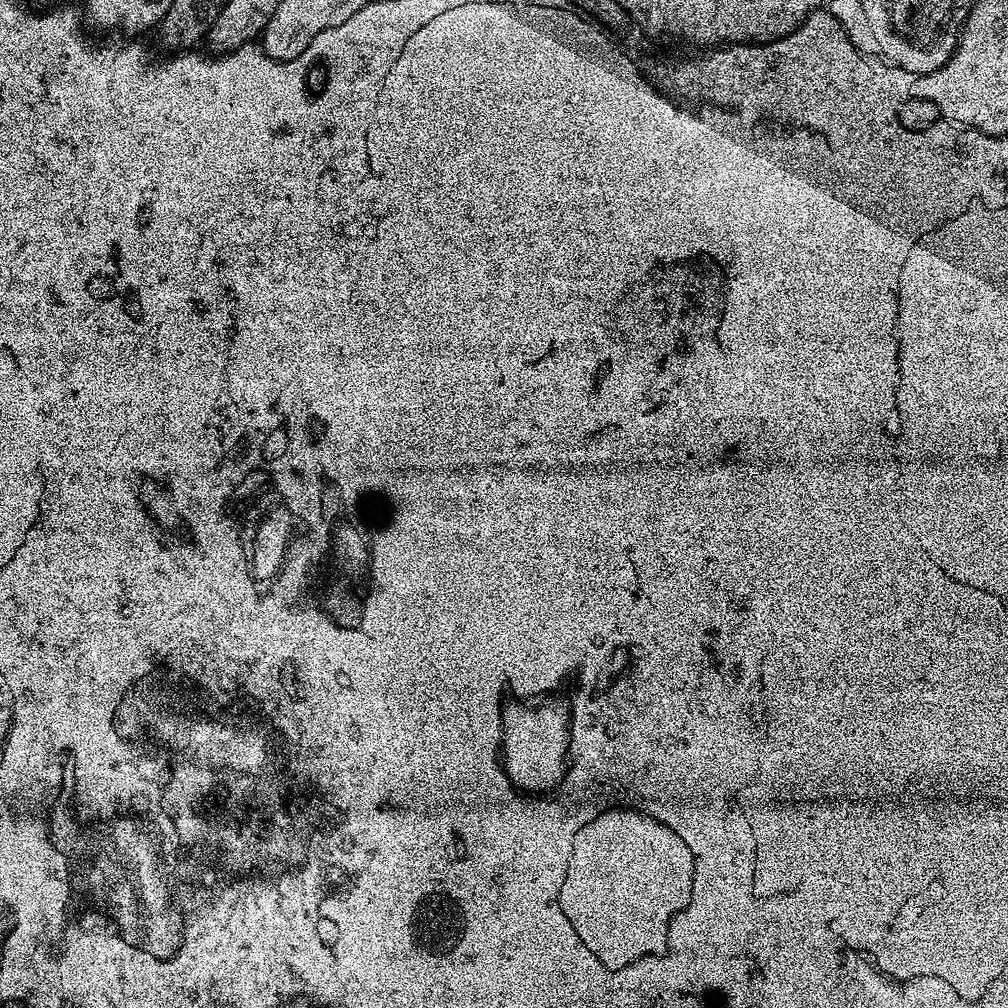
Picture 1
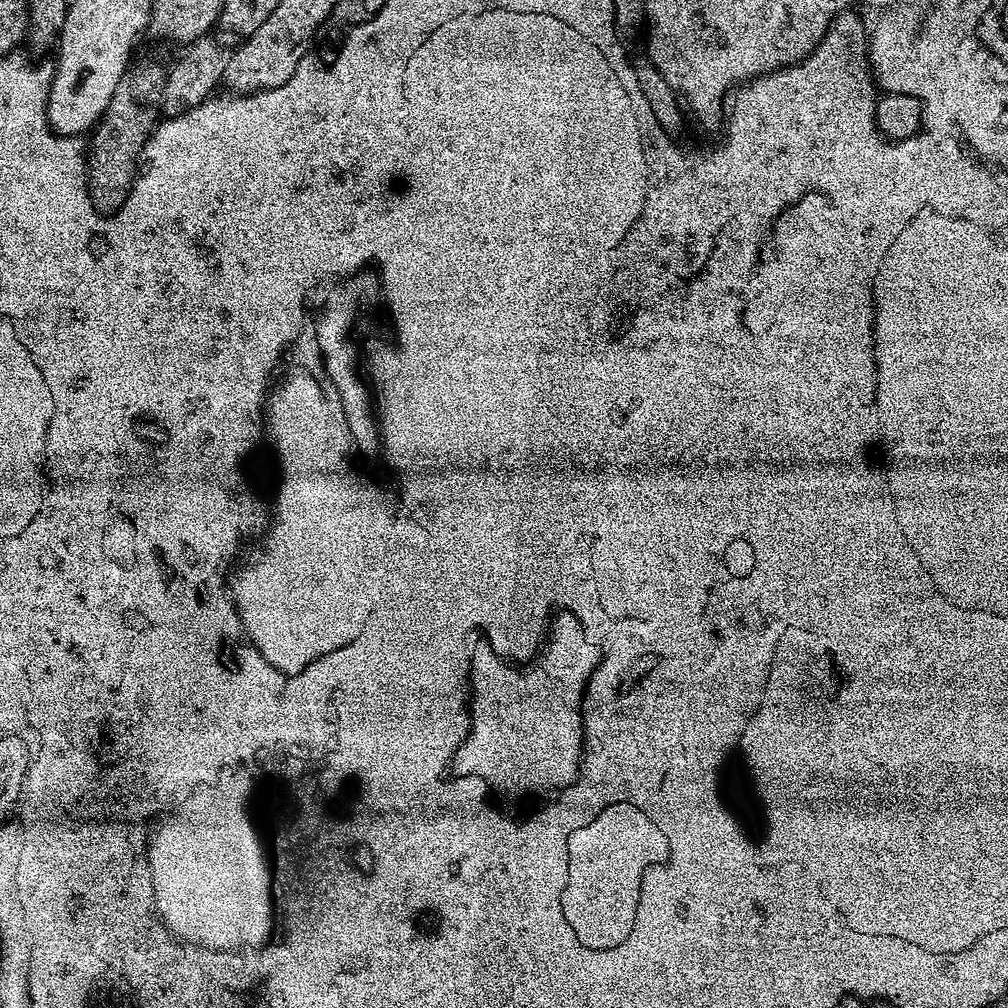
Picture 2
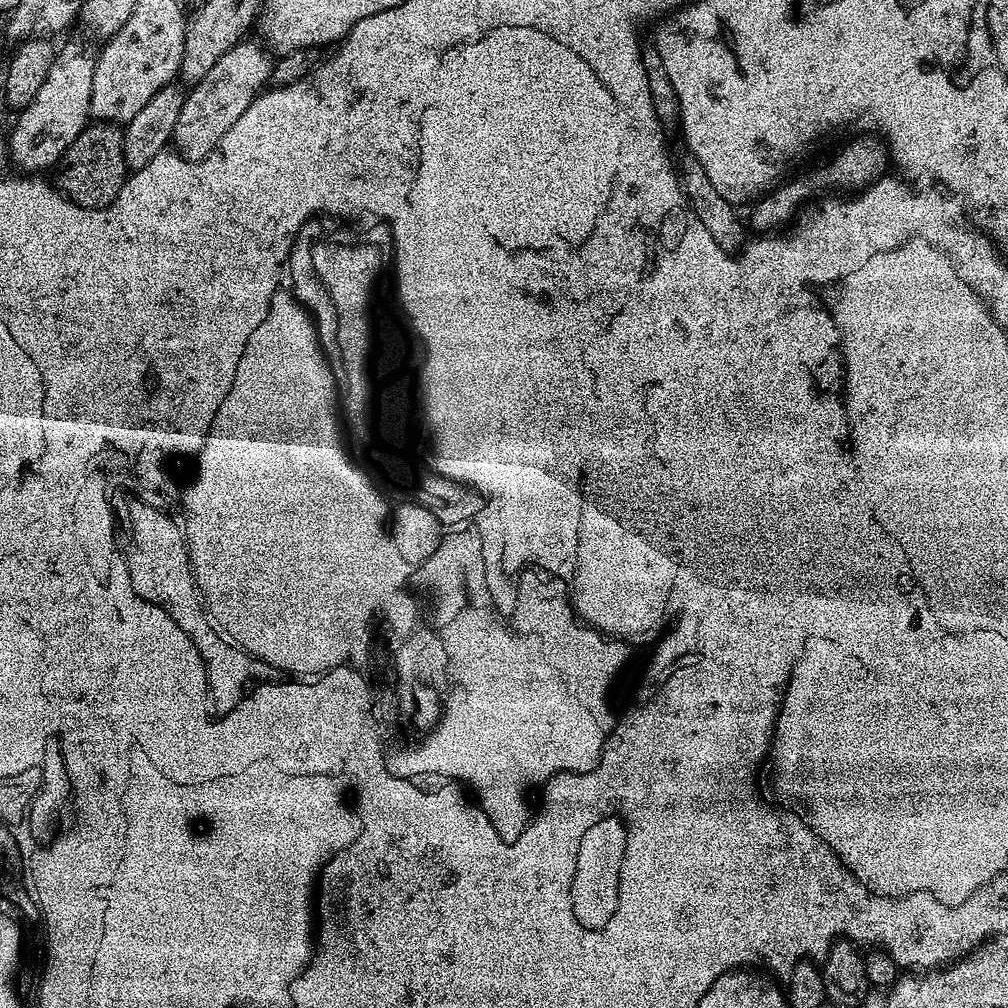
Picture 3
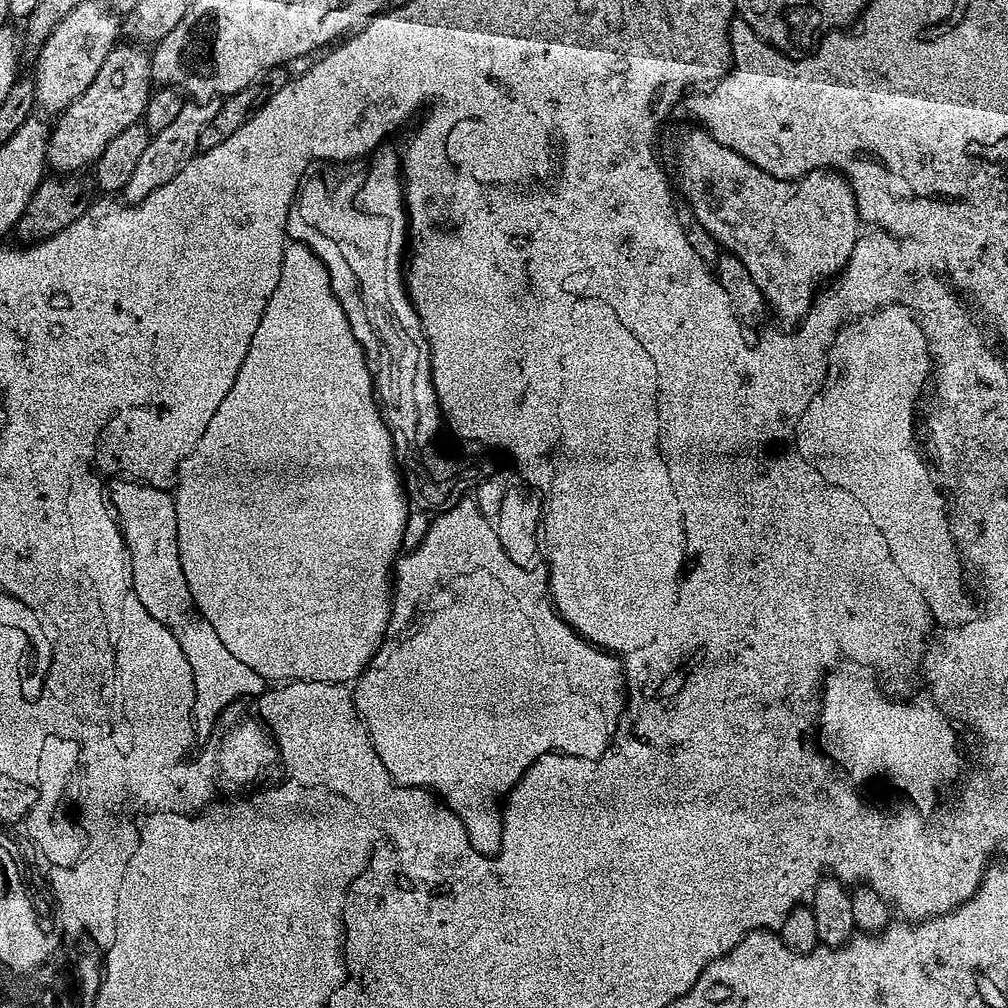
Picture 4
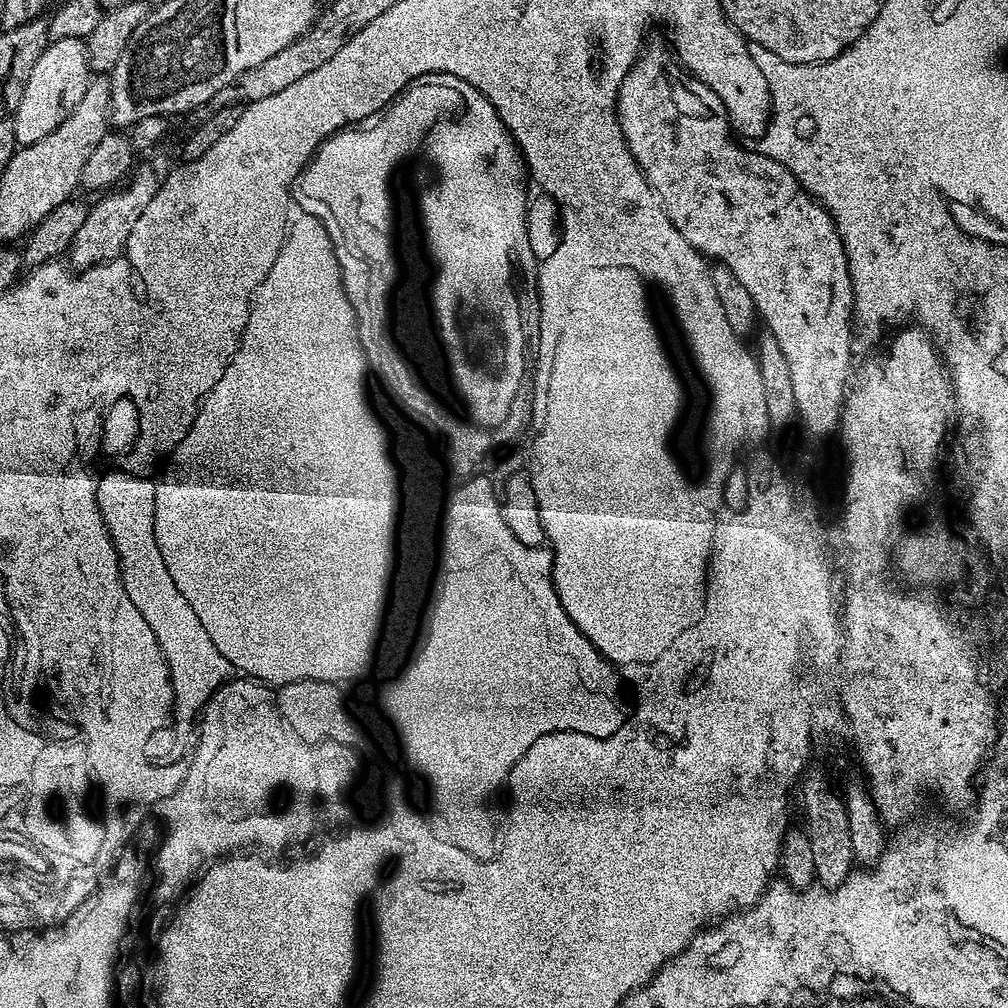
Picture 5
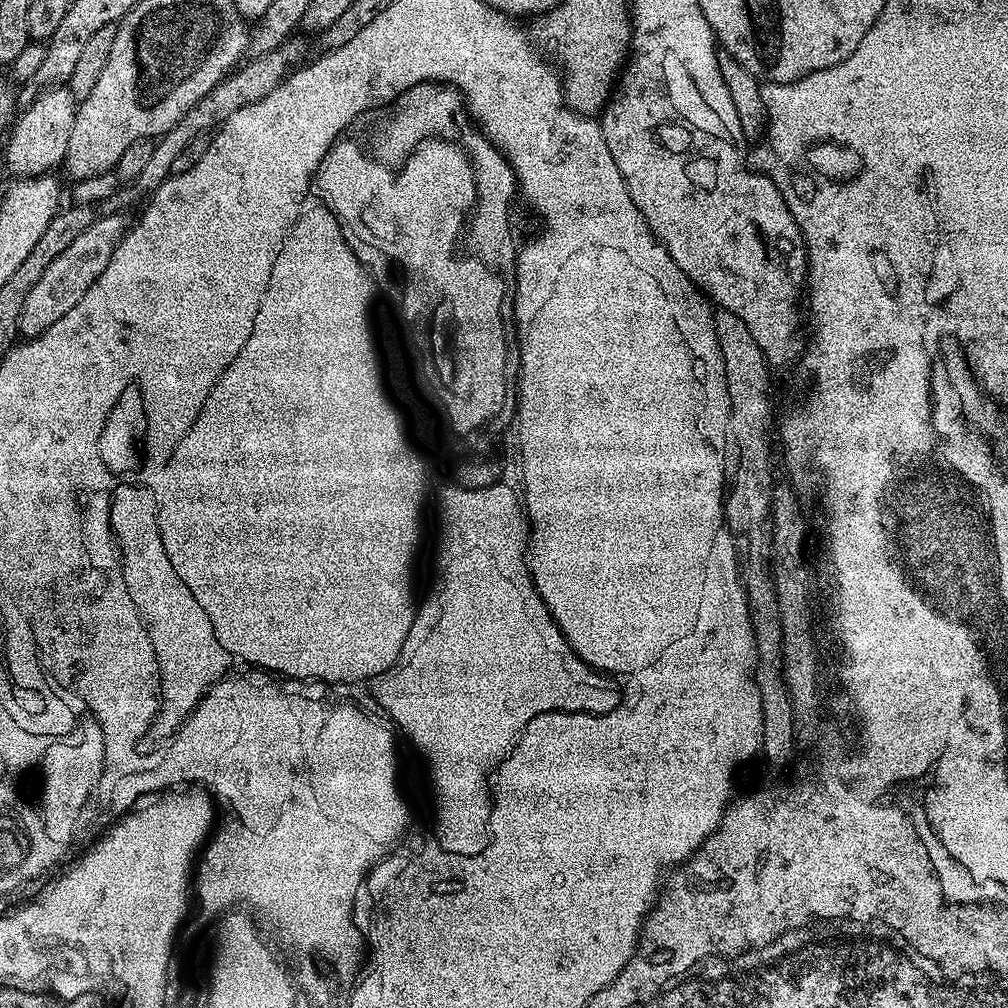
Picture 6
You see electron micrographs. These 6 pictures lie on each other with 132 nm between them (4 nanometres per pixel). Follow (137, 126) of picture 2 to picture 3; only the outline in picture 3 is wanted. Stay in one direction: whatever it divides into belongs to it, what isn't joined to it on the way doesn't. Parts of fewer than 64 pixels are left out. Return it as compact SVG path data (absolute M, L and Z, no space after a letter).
M94 122L87 125L78 138L62 155L60 163L55 165L54 184L68 199L83 208L105 208L115 200L126 179L124 167L123 131L107 122Z

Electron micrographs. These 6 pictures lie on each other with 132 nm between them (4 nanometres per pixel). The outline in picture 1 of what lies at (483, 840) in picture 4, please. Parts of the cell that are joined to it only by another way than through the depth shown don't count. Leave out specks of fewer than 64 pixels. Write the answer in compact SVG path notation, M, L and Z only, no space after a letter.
M508 708L508 765L504 772L512 772L520 780L519 791L525 794L544 794L555 789L564 779L568 759L568 730L570 720L565 713L532 712L532 708Z

